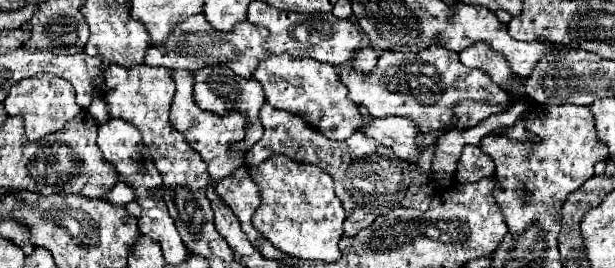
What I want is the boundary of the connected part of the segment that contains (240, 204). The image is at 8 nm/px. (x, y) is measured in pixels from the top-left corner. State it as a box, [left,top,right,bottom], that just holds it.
[214,166,264,250]

